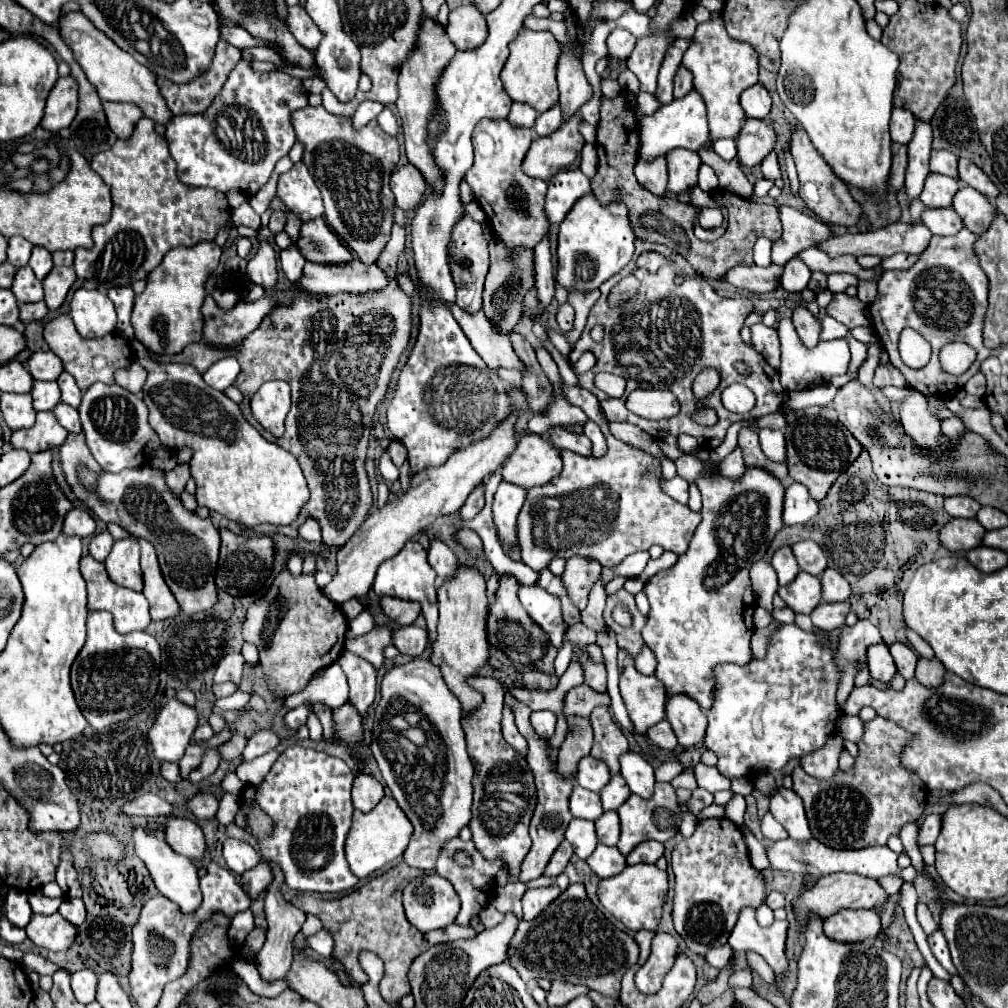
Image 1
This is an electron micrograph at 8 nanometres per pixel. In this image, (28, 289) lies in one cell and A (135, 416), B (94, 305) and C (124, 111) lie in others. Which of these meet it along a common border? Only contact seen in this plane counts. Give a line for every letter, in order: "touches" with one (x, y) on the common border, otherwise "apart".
A: apart
B: apart
C: apart

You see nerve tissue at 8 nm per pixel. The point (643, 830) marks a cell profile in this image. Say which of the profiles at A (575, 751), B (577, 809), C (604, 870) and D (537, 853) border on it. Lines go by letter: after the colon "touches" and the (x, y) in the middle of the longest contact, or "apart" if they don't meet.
A: apart
B: apart
C: touches (620, 851)
D: apart

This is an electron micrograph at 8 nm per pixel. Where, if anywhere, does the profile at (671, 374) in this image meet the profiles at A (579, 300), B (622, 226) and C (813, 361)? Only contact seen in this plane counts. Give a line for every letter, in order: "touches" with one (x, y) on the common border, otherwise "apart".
A: touches (586, 318)
B: touches (615, 273)
C: touches (780, 381)

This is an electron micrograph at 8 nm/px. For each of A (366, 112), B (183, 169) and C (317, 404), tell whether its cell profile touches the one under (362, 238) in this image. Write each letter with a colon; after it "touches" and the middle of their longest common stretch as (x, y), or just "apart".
A: touches (363, 125)
B: touches (292, 124)
C: touches (386, 244)

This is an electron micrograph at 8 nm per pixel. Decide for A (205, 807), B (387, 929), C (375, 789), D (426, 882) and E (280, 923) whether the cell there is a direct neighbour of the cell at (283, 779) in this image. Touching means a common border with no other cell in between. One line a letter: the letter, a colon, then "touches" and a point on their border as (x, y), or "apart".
A: apart
B: touches (307, 892)
C: touches (351, 792)
D: apart
E: touches (280, 867)

